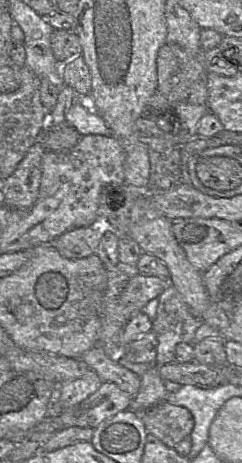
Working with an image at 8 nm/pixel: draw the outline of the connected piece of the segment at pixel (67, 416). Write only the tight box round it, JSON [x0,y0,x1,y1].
[58,382,133,429]

